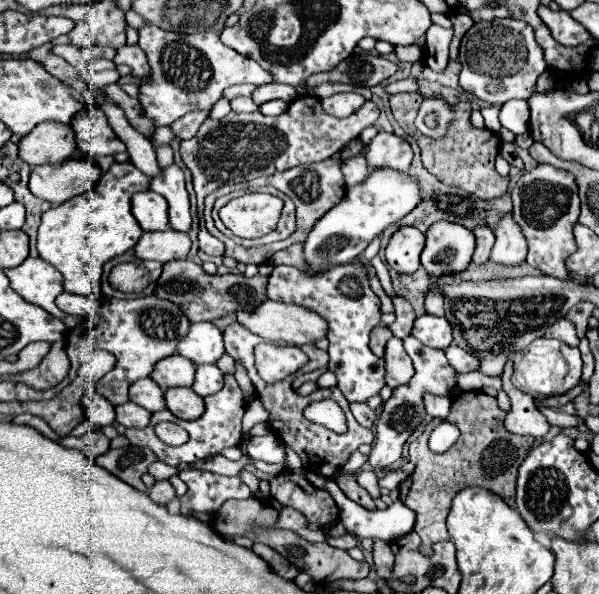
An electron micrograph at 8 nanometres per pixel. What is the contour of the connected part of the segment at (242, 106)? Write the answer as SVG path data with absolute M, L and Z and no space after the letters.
M237 96L231 100L231 108L233 108L233 112L255 112L259 106L251 98L245 98L245 96L239 98Z

